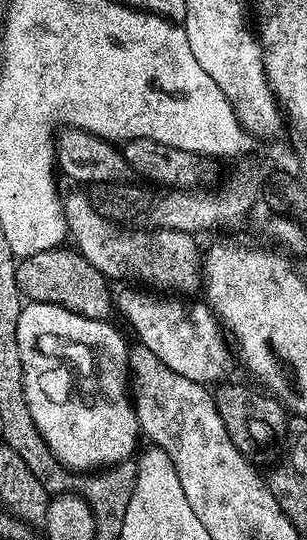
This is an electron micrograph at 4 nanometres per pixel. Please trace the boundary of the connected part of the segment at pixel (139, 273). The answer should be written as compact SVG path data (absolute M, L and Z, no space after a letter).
M86 192L71 193L62 198L63 214L70 240L74 248L83 254L97 271L101 271L104 277L114 279L114 277L132 277L135 281L144 281L144 286L154 287L159 291L175 291L171 289L180 289L183 293L191 293L195 288L201 285L201 245L199 245L194 236L190 233L173 231L172 229L152 229L148 228L147 233L122 233L120 226L113 221L106 221L93 206L91 198Z

